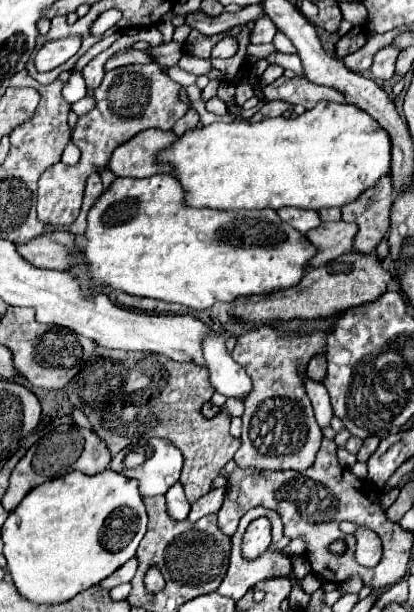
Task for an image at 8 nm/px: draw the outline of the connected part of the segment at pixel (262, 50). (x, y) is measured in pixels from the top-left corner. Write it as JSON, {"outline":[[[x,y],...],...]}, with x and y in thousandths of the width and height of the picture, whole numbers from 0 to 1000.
{"outline":[[[657,70],[633,74],[601,72],[597,77],[597,87],[614,90],[621,96],[626,96],[626,100],[645,95],[645,92],[650,92],[650,88],[664,82],[667,80]]]}

